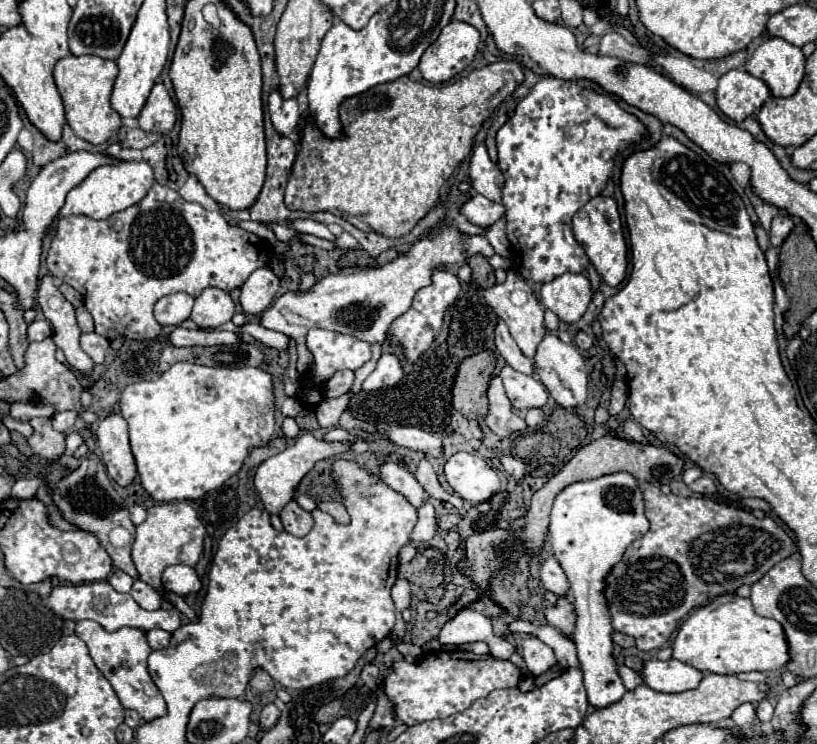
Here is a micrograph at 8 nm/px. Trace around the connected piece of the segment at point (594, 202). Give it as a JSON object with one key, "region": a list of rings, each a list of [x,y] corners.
{"region":[[[602,195],[590,199],[574,215],[572,231],[574,231],[574,239],[586,251],[586,255],[588,255],[590,263],[596,267],[598,275],[610,287],[618,287],[624,281],[626,269],[628,269],[628,247],[626,247],[626,239],[624,239],[624,231],[622,231],[622,219],[620,219],[618,203],[612,197],[602,197]]]}

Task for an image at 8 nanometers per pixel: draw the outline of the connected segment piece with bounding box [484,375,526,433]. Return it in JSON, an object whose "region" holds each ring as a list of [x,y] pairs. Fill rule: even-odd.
{"region":[[[498,375],[490,379],[486,397],[488,397],[488,413],[484,417],[484,423],[490,431],[513,433],[526,429],[526,421],[518,413],[512,411],[502,387],[502,379]]]}

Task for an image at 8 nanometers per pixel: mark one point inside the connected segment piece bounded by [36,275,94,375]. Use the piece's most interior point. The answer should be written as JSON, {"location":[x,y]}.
{"location":[62,316]}

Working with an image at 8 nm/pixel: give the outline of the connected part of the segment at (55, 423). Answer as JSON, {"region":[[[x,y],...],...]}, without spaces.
{"region":[[[69,411],[56,413],[51,419],[52,427],[59,432],[66,433],[75,424],[77,417],[77,413]]]}

